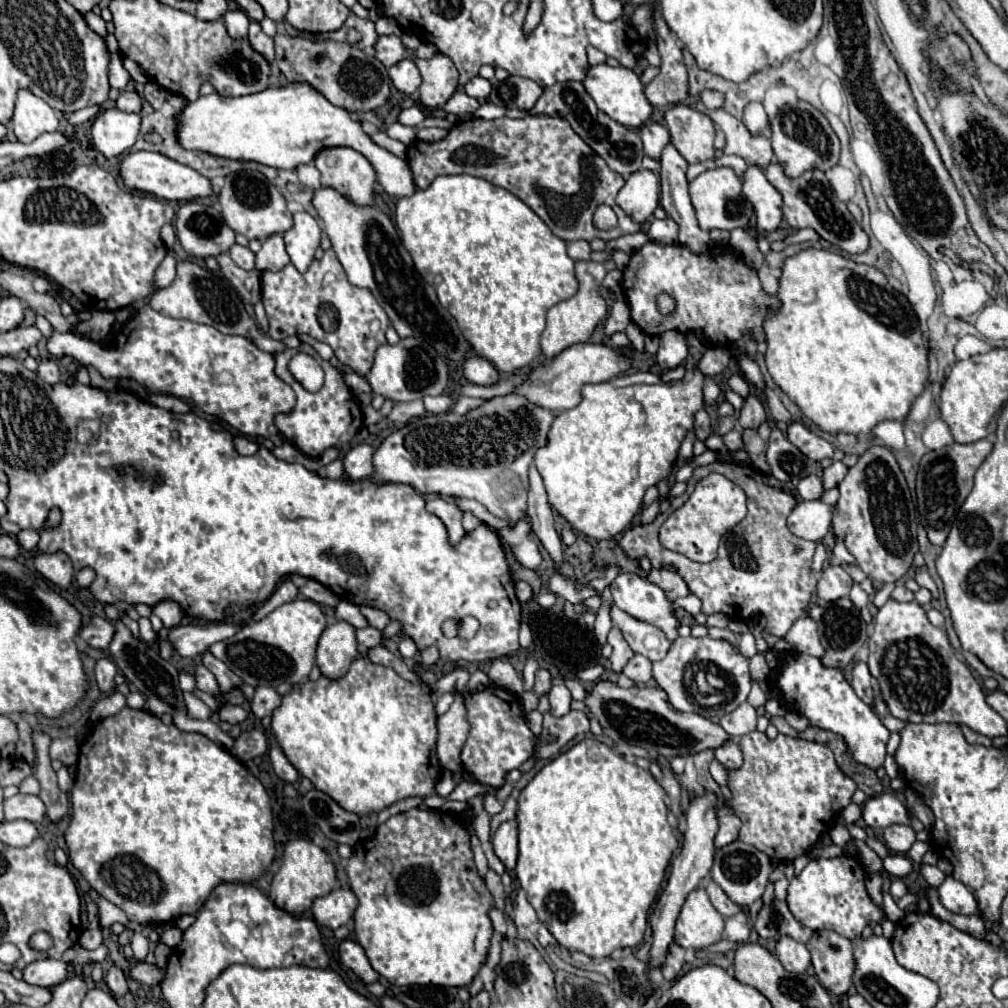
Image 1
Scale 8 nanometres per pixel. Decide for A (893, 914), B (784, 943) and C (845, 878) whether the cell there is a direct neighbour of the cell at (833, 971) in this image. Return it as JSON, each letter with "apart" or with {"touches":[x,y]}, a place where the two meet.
{"A":"apart","B":{"touches":[809,956]},"C":{"touches":[836,933]}}

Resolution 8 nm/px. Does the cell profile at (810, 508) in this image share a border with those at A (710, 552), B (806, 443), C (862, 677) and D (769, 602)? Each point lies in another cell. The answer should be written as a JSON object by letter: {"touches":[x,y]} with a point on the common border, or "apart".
{"A":"apart","B":"apart","C":"apart","D":{"touches":[794,533]}}

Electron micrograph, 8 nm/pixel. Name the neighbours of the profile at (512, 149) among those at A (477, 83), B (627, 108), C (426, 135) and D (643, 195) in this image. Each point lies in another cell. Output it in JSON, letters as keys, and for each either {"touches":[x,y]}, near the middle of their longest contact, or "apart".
{"A":"apart","B":"apart","C":{"touches":[431,141]},"D":{"touches":[622,208]}}

